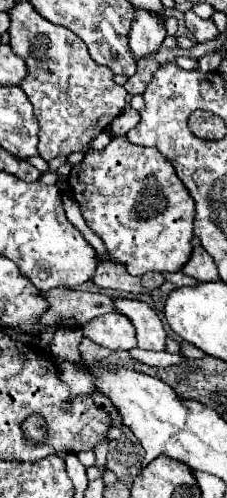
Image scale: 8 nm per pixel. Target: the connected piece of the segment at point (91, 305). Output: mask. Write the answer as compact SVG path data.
M57 287L45 291L49 311L43 315L43 325L49 327L81 327L87 321L113 311L113 297Z

